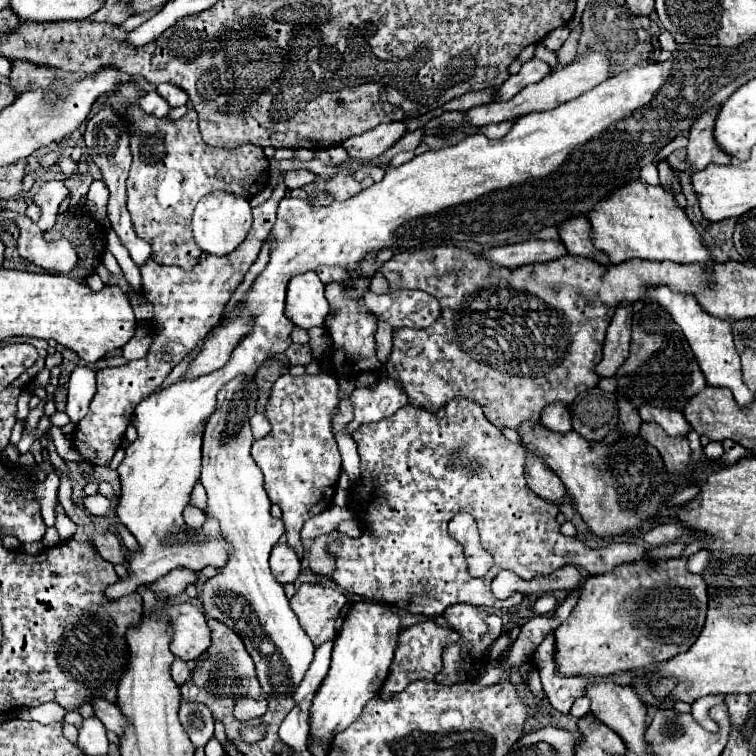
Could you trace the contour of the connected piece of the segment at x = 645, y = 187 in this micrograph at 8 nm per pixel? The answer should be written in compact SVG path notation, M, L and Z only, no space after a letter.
M636 179L634 183L614 191L610 199L598 203L598 207L590 211L588 219L592 225L590 237L594 247L608 253L610 261L614 255L612 263L622 263L628 259L668 259L674 263L702 263L706 267L714 263L684 209L660 185L654 187L642 179Z

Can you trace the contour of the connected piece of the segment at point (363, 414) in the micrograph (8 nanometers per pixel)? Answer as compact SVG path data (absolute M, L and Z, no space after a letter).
M380 375L374 385L356 389L350 399L354 403L354 421L348 423L348 433L354 433L364 423L380 421L388 415L394 415L408 403L400 383L390 375Z

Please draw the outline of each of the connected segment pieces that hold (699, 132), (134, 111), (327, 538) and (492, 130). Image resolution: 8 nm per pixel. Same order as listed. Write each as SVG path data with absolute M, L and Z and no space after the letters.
M716 107L714 111L706 111L706 115L702 115L702 119L694 123L694 127L690 127L686 149L688 149L688 163L694 169L704 169L710 163L720 165L730 163L730 155L726 155L726 151L722 151L718 143L714 143L714 123L718 111L720 107Z
M130 81L122 83L118 91L112 91L108 101L104 103L106 107L112 107L114 111L120 111L124 119L128 121L128 133L130 133L130 151L132 151L132 169L128 175L126 183L126 193L128 193L128 211L132 215L132 227L140 239L150 243L152 247L152 259L160 265L178 265L186 271L190 271L198 259L200 259L200 247L194 243L190 219L194 213L196 203L208 195L210 191L222 189L228 193L234 193L238 197L252 199L256 193L260 193L270 179L270 167L268 159L262 153L260 147L256 145L242 145L238 149L218 149L210 147L202 141L198 128L198 115L194 109L190 109L184 117L172 121L172 119L158 119L152 115L146 115L140 111L138 99L144 95L144 89Z
M332 531L332 533L328 533L328 535L320 535L320 537L314 539L314 543L312 543L312 547L310 547L308 561L310 561L310 569L312 569L316 575L332 577L334 559L330 559L326 547L328 547L330 543L334 543L338 537L342 537L342 533Z
M502 121L502 123L494 123L494 125L484 125L484 127L480 127L480 133L484 133L490 139L502 139L510 131L512 125L514 125L514 121Z

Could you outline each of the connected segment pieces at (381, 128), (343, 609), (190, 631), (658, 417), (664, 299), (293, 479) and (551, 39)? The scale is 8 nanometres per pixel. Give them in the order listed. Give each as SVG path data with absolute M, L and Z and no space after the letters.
M388 123L378 125L358 137L350 137L342 143L342 147L348 151L352 159L376 159L386 149L390 149L398 139L402 139L406 133L404 123Z
M302 583L296 595L290 599L290 607L310 641L318 647L336 639L344 617L350 611L350 601L344 593L332 587Z
M176 603L166 609L172 619L174 641L170 651L182 661L196 661L210 647L210 629L200 607L192 603Z
M640 407L640 417L644 421L656 421L668 435L676 437L676 435L686 435L690 431L690 425L688 421L684 419L684 415L680 411L674 411L674 409L660 409L660 407Z
M650 287L648 295L652 297L652 301L662 305L672 315L672 319L680 325L680 329L684 331L684 335L686 335L686 339L688 339L688 343L690 343L696 359L698 359L698 365L706 377L706 383L712 387L728 387L728 389L732 389L738 405L750 405L754 401L754 393L742 383L740 357L738 357L738 351L734 347L734 339L732 339L732 331L730 331L730 319L716 319L716 317L704 313L694 297L674 293L668 287Z
M326 373L316 375L316 377L314 375L302 375L302 377L282 375L274 383L270 401L264 411L264 415L272 423L272 433L260 441L254 441L254 445L252 445L252 457L264 473L264 491L268 493L268 499L282 509L282 513L284 513L282 519L286 523L286 539L288 539L288 545L292 545L296 549L298 557L304 555L304 547L302 547L298 533L300 533L304 521L322 513L326 507L330 507L332 495L334 495L334 485L338 481L338 473L342 467L338 445L336 445L332 427L330 427L332 415L336 413L336 407L338 407L338 391L340 389L338 389L336 379Z
M560 27L560 29L554 29L550 31L550 35L546 35L546 39L542 39L542 45L548 47L548 51L552 53L558 53L560 47L564 45L564 41L568 39L568 27Z

